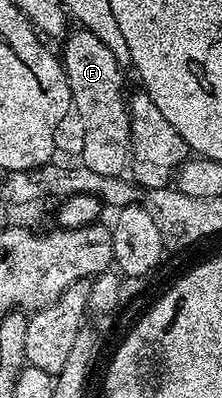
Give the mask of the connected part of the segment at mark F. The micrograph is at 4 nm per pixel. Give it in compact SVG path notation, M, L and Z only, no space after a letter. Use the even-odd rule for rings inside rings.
M83 29L69 30L62 46L62 62L70 85L74 115L80 118L80 127L84 130L84 148L80 151L83 166L94 169L94 173L120 175L123 167L125 170L129 166L132 150L128 101L124 75L120 72L122 64L94 33Z

